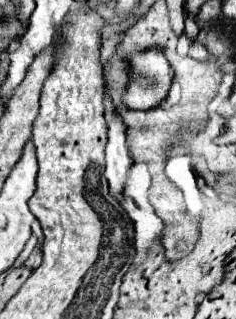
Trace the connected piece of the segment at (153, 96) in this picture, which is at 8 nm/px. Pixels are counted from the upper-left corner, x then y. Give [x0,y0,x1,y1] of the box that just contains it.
[123,50,171,108]

